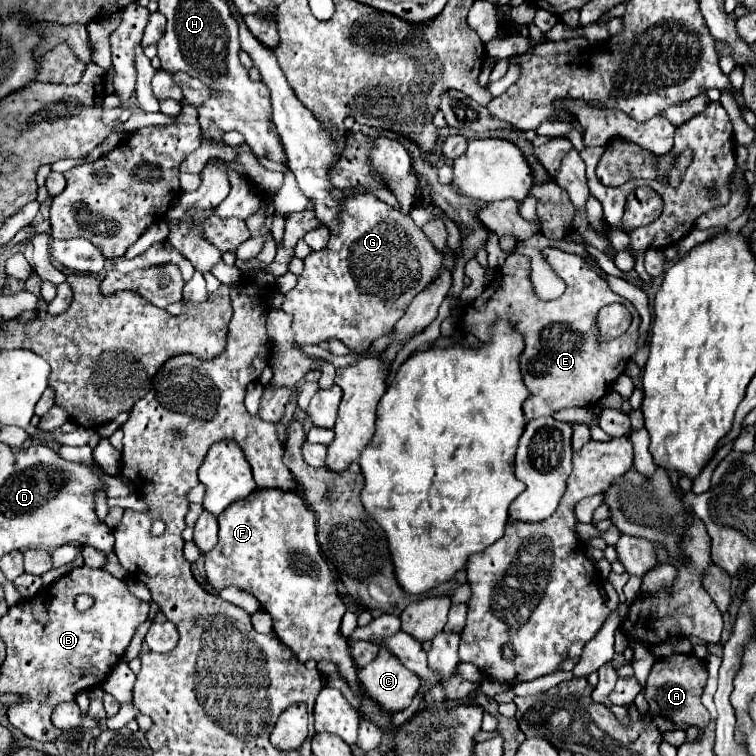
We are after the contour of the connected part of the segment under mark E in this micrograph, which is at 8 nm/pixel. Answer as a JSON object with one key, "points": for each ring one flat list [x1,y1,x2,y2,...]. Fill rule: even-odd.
{"points":[[546,247,542,251,544,259,548,261,548,265,554,269,554,273,564,279,566,283,566,293,556,299,556,301,542,301,532,287,530,281,530,261,524,255,508,255,508,259,502,263,502,267,498,269,498,275,494,279,494,283,490,287,486,287,476,301,466,307,464,311,464,319,460,329,472,333,474,337,478,337,480,341,486,341,490,337,490,325,496,319,510,319,514,323,514,327,524,335,526,341,526,349,520,355,520,369,522,369,522,377,526,387,532,391,532,397,524,403,524,415,526,419,534,419,534,417,542,417,542,415,552,415,560,409,568,409,568,407,594,407,606,393,606,389,612,387,612,383,624,373,626,363,632,359,632,355,636,353,636,343,638,343,638,325,640,325,640,315,634,309,634,305,630,301,626,301,624,297,616,295,602,277,598,277,594,271,590,271,580,255,572,255,566,253,562,249,556,247],[610,303,622,303,630,309,632,313,632,325,628,327,626,335,620,335,612,341,604,341,598,343,598,325,596,325,596,317,598,311,604,305]]}

